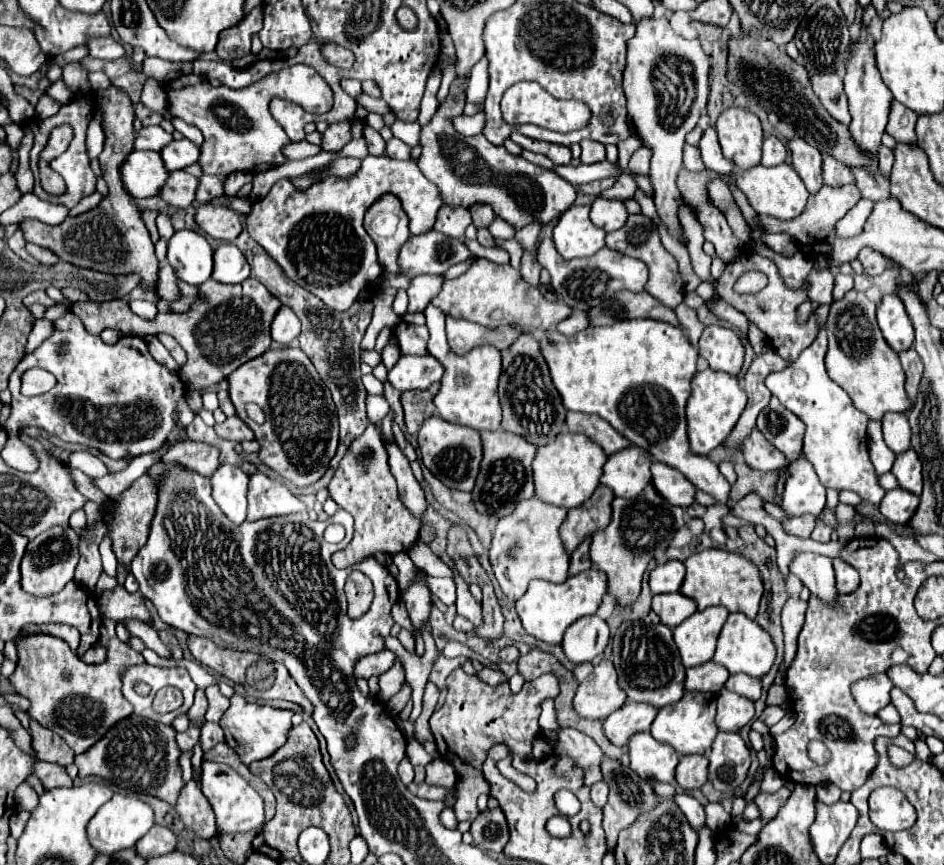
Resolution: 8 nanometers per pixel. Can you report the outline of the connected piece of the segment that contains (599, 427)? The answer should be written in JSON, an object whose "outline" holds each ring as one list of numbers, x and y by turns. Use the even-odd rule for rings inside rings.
{"outline":[[569,412,567,428,571,434,585,434,589,440,599,444,607,456,631,446,627,438,621,438,621,434,617,434,617,430,613,430,613,426,609,426,609,422,605,422,603,418,597,418,597,414]]}

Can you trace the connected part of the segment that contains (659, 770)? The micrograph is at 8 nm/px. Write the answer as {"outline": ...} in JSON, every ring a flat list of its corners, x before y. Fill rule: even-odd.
{"outline":[[641,732,629,740,629,760,631,770,641,778,673,784,679,754,669,744,659,744,649,732]]}

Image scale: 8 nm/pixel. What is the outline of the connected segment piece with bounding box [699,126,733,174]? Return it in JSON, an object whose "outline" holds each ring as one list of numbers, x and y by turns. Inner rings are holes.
{"outline":[[709,126,703,132,703,138,699,142,699,150,705,162,705,168,717,174,733,174,733,162,729,162,723,154,721,154,721,146,717,142,717,132,713,126]]}

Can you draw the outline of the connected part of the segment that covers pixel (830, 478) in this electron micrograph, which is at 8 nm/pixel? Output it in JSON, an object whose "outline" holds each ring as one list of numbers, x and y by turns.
{"outline":[[823,328,817,334,815,342,801,352,801,356,797,358,797,362,793,362,787,370,769,374,767,380,765,380,765,384,771,390,771,394,781,400,781,404,785,408,789,408,791,412,795,412,797,416,803,418,803,422,807,426,803,456,807,458,807,462,813,464,813,468,815,468,821,484,827,486,827,488,835,488,835,490,843,490,843,488,853,490,863,500,879,504,881,498,883,498,883,494,885,494,885,490,877,484,877,474,875,474,875,468,873,468,873,464,869,460,869,454,867,454,867,420,869,418,865,414,861,414,861,410,857,410,853,406,853,402,847,396,847,392,837,382,833,382,827,376,827,370,825,370,825,364,823,364,825,352,827,352,827,334,825,334,825,328]]}

